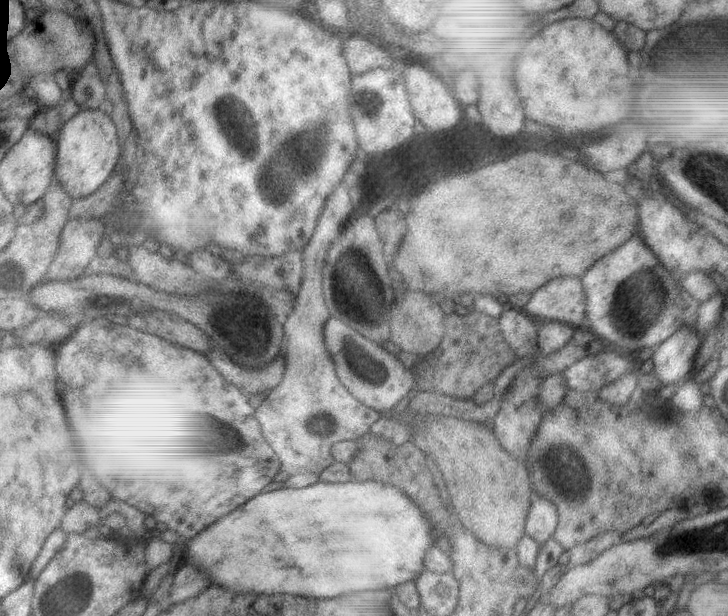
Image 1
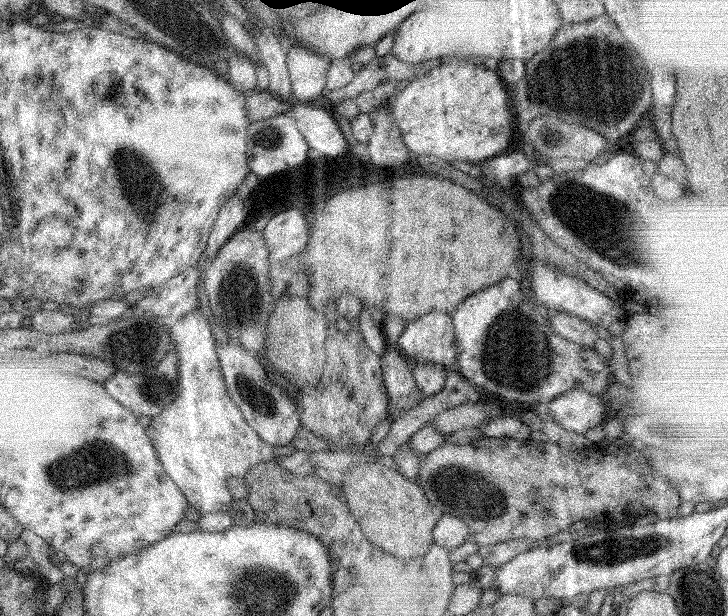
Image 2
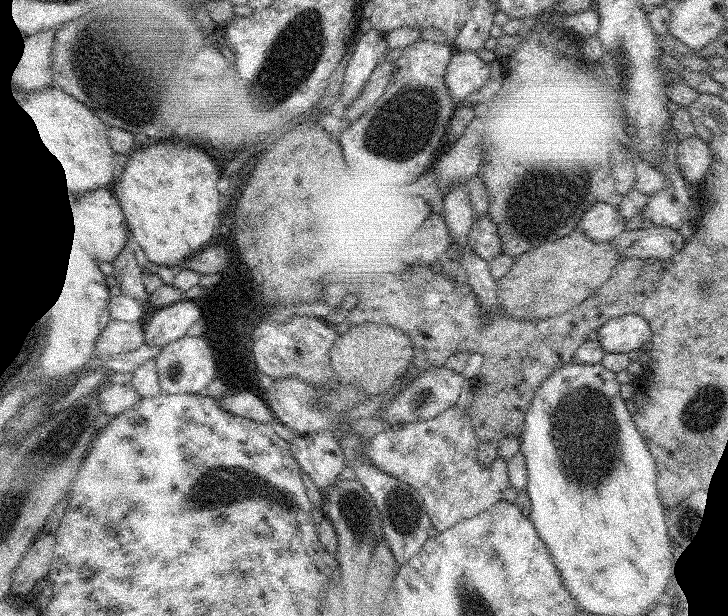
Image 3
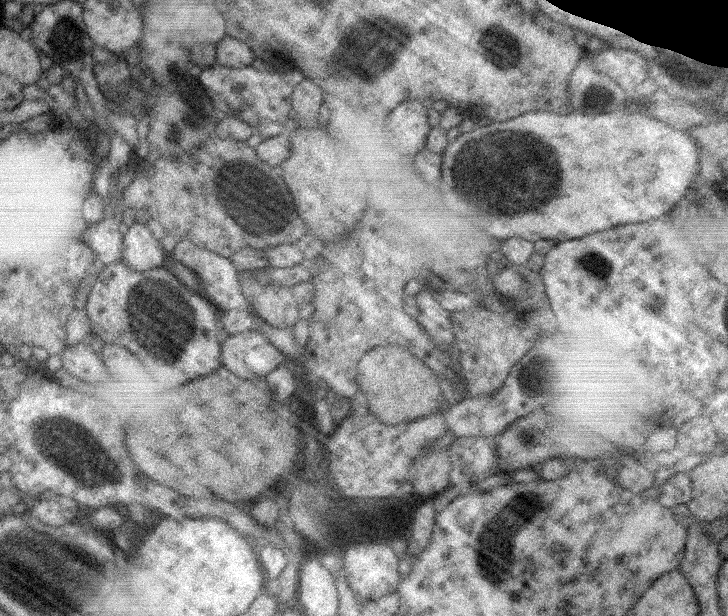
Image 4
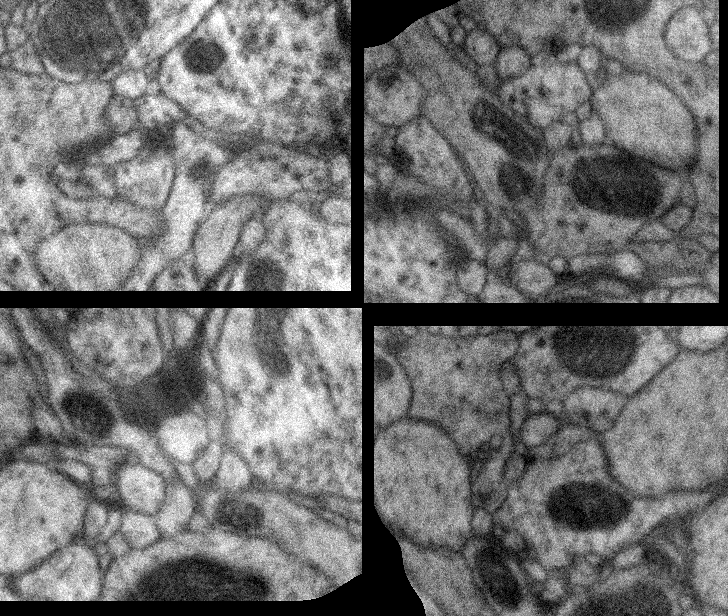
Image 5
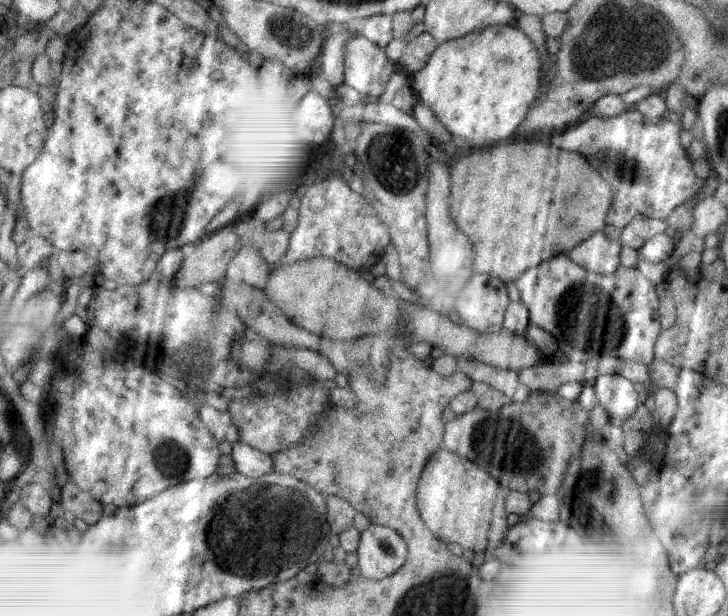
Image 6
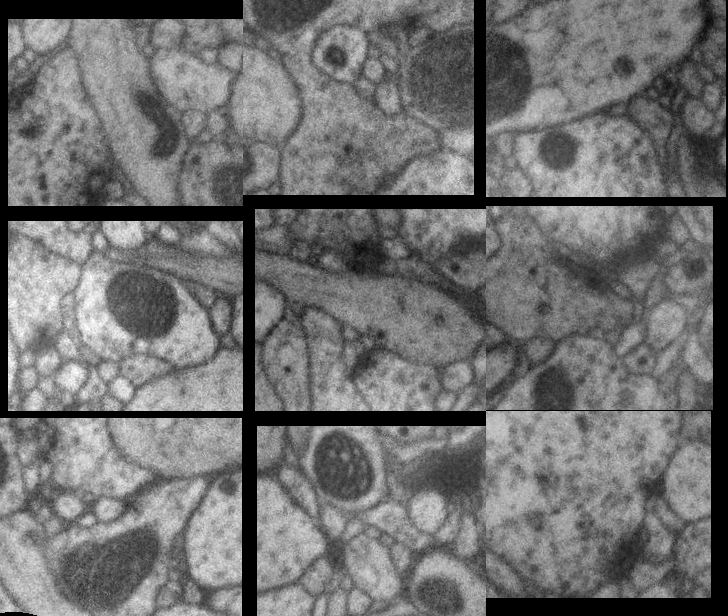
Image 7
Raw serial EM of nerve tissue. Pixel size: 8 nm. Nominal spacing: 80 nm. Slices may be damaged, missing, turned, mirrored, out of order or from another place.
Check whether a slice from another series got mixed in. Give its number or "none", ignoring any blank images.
none

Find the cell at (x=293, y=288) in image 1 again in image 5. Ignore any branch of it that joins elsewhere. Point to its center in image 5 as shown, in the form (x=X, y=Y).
(x=177, y=286)

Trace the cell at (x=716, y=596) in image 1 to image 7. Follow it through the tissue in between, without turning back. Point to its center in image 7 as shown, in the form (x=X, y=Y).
(x=47, y=24)

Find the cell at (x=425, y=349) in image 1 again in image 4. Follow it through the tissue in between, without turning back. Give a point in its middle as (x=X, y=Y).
(x=399, y=388)

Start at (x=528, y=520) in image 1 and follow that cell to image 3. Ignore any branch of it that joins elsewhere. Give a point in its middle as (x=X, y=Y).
(x=603, y=223)

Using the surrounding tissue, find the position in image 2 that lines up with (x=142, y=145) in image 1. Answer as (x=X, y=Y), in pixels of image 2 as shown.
(x=29, y=204)

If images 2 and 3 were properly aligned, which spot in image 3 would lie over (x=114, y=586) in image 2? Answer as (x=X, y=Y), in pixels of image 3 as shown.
(x=600, y=576)

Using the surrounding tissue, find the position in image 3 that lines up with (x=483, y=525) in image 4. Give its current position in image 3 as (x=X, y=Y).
(x=258, y=468)

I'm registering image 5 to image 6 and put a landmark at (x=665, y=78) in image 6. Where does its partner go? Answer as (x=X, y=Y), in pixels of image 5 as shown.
(x=575, y=604)

